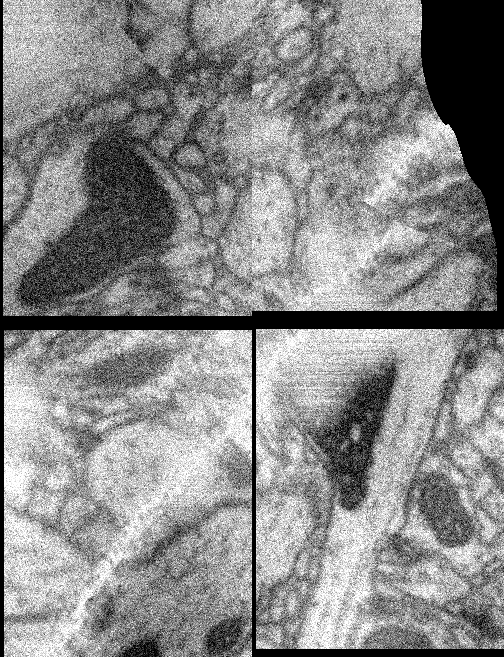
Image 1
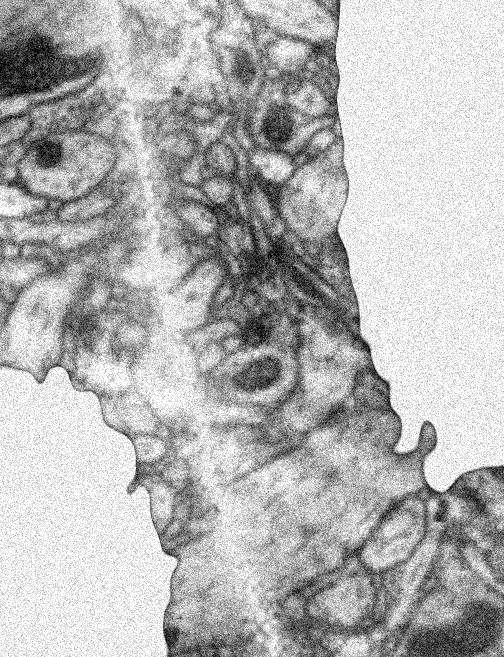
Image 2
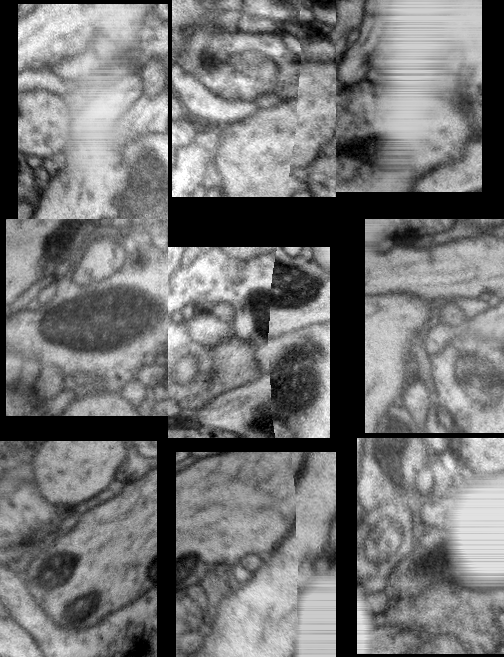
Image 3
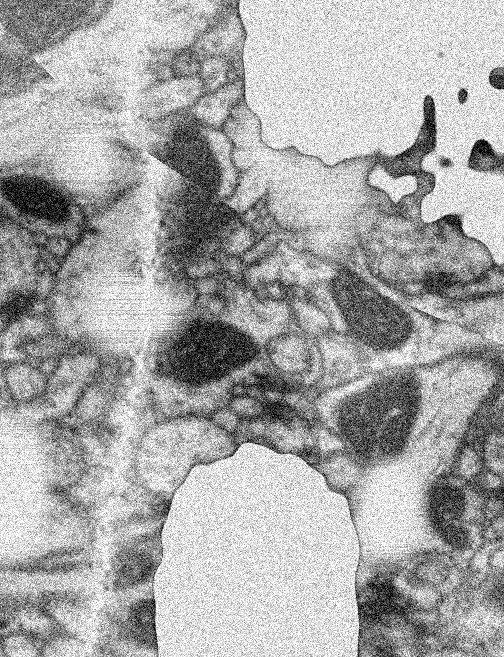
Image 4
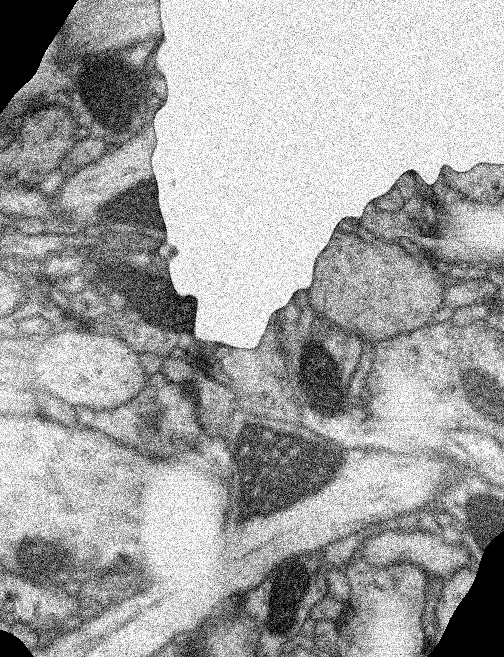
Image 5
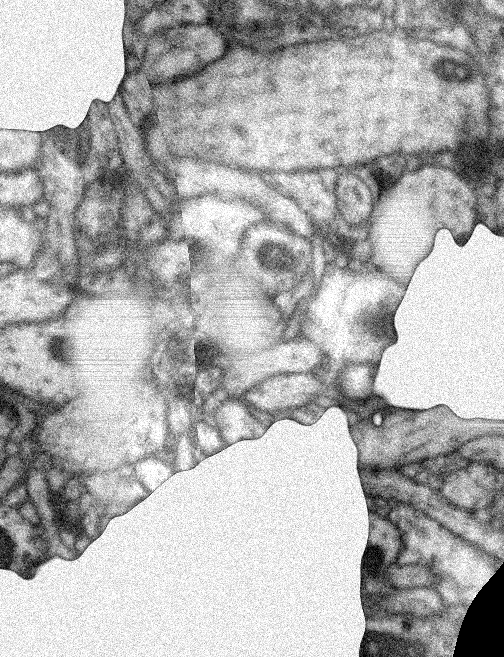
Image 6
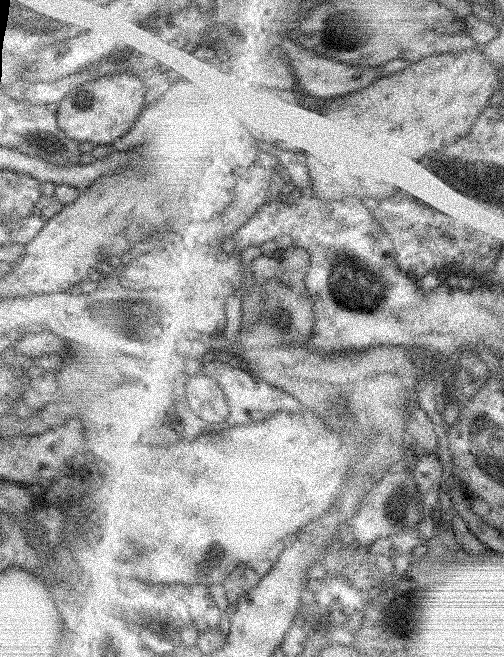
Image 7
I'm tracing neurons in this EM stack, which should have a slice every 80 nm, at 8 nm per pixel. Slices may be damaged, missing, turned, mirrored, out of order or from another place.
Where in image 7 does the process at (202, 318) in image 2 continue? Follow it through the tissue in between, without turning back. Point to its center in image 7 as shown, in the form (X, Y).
(251, 185)

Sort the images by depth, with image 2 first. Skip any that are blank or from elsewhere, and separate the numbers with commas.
2, 6, 7, 3, 4, 5, 1

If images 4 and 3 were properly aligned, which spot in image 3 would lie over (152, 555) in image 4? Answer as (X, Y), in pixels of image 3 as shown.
(67, 554)

